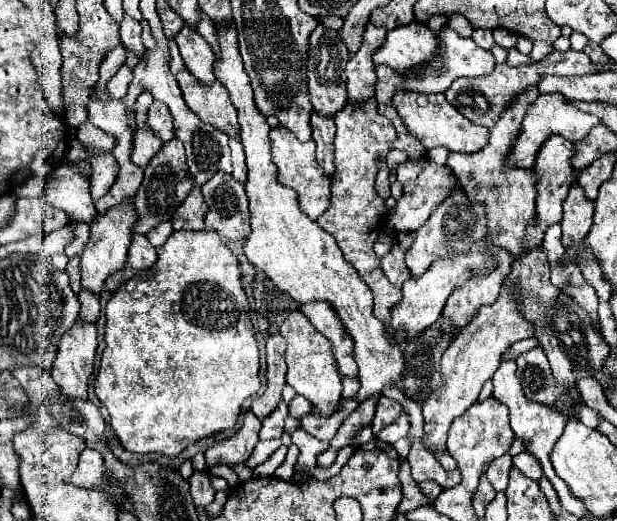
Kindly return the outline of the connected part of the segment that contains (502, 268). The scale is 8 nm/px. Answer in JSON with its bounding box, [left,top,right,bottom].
[443,246,511,330]

